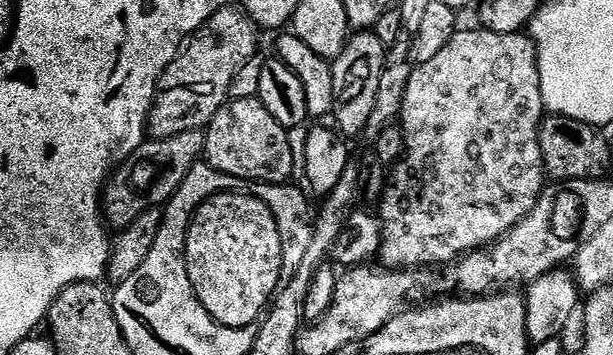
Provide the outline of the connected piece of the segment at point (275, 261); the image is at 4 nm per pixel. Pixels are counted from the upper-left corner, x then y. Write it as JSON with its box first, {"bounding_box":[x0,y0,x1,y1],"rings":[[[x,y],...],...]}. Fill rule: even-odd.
{"bounding_box":[185,191,284,328],"rings":[[[243,191],[213,195],[196,211],[189,226],[185,260],[192,287],[213,319],[229,328],[250,327],[266,312],[283,279],[284,239],[280,223],[260,196],[245,195]]]}

